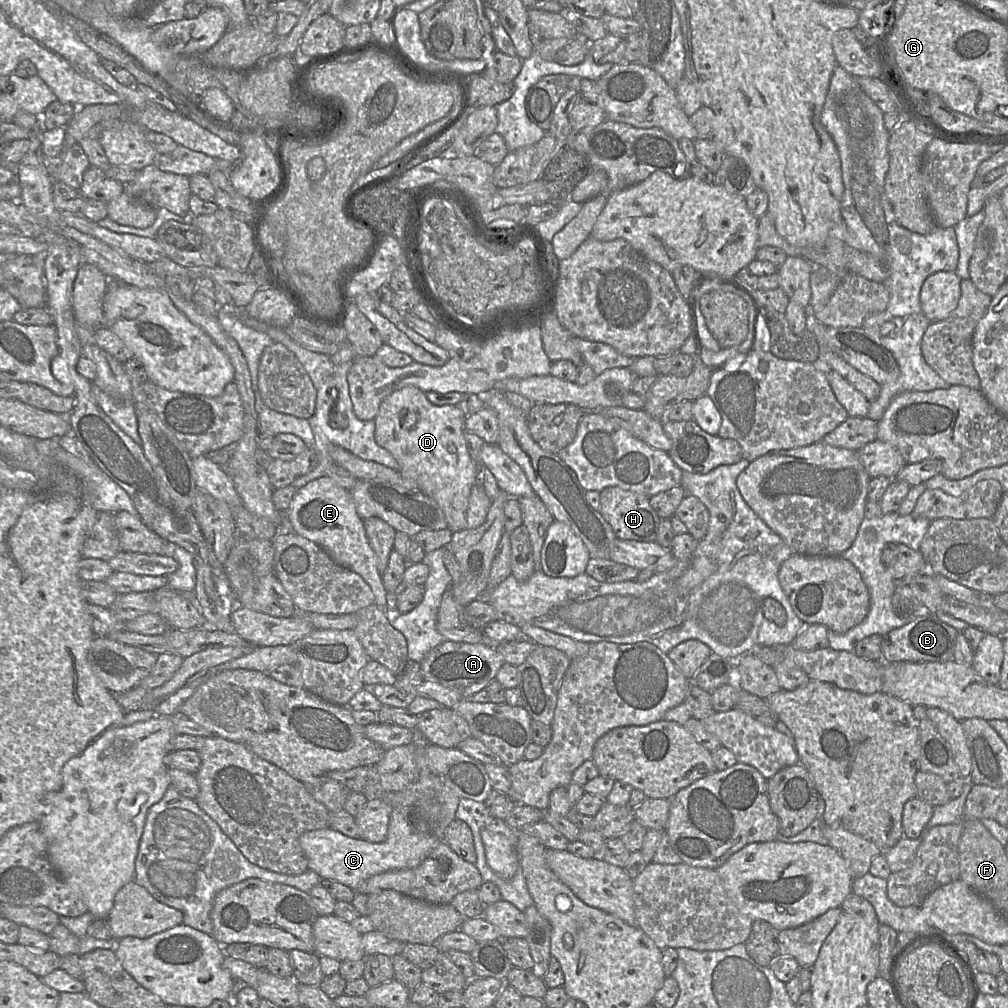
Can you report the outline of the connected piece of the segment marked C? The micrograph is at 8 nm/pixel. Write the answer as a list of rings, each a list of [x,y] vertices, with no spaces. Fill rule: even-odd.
[[[392,809],[387,837],[381,843],[351,838],[332,828],[307,831],[299,841],[309,870],[316,872],[323,880],[339,882],[356,892],[357,887],[372,876],[417,867],[442,839],[420,828],[406,813]]]

